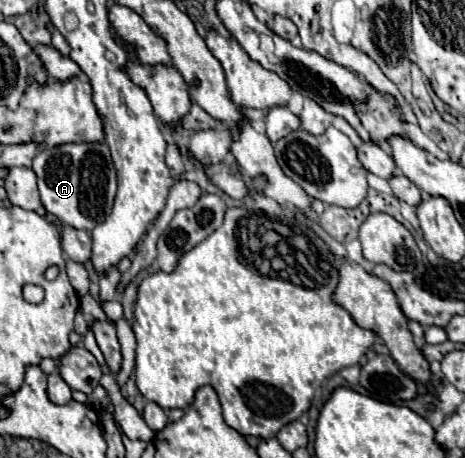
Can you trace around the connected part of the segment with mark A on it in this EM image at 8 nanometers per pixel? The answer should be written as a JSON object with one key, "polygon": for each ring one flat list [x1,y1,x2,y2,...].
{"polygon":[[82,142,46,148,36,154,32,170,38,176,38,190,44,208,64,224,92,230,96,224,102,224,108,218,108,212,112,212,118,180,106,142]]}

